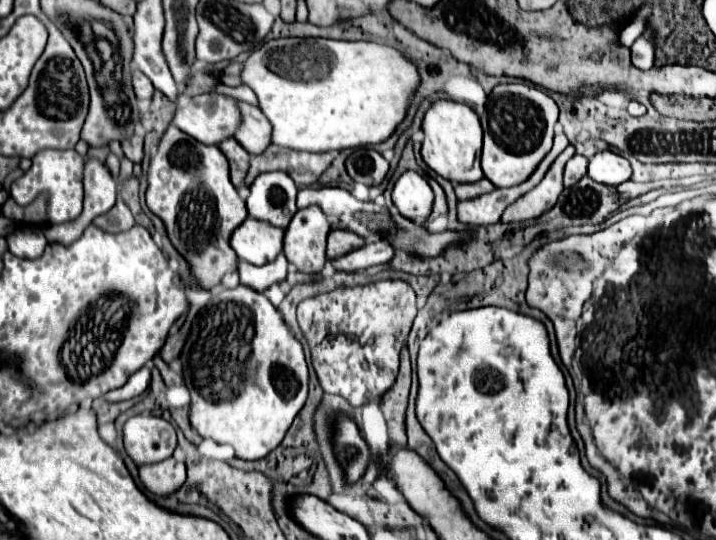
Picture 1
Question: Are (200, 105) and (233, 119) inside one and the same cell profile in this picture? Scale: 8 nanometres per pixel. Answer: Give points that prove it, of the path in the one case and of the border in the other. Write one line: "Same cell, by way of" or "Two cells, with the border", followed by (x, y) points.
Same cell, by way of (211, 123)

